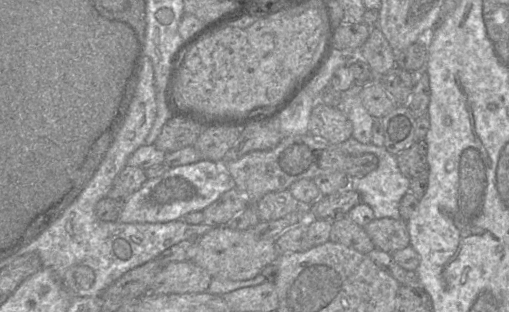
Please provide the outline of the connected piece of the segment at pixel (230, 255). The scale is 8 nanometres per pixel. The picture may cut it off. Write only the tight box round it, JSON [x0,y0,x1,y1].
[189,225,280,281]

